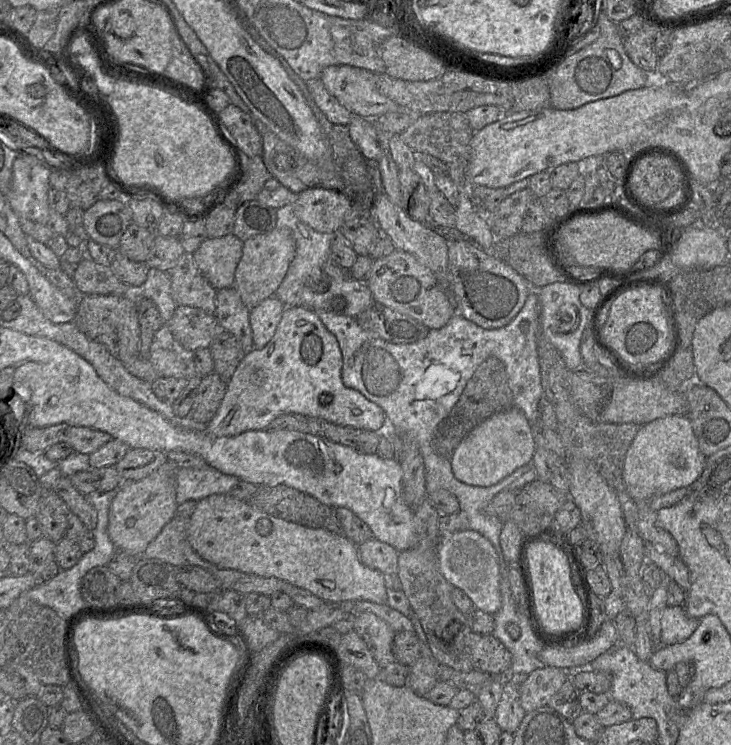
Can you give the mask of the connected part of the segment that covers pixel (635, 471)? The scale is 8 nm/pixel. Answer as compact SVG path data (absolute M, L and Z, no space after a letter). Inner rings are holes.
M669 415L642 425L625 456L623 480L626 490L634 501L648 501L679 488L690 488L701 475L705 466L690 420L686 415Z

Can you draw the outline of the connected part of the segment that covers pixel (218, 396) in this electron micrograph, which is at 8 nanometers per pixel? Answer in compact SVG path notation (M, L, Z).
M216 373L203 376L188 417L208 424L217 413L227 390L227 381Z

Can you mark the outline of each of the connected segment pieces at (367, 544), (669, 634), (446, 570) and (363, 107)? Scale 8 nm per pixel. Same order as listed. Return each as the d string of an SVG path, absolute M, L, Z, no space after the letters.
M371 538L357 546L361 562L384 575L396 574L399 552L391 545Z
M667 605L661 614L661 634L657 645L672 645L689 638L696 630L699 619L687 614L683 605Z
M471 529L446 534L437 543L436 556L443 577L451 586L462 590L475 609L494 615L501 608L499 559L486 537Z
M332 65L320 76L327 91L353 115L376 119L388 112L409 112L382 95L375 85L375 74L348 65Z

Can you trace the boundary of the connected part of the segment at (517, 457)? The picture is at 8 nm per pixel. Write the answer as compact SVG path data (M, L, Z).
M511 408L492 415L468 434L451 456L451 469L455 478L462 483L489 487L530 463L534 451L530 422L522 411Z

